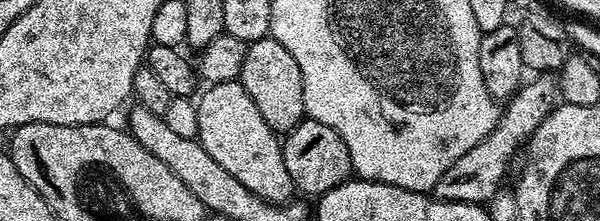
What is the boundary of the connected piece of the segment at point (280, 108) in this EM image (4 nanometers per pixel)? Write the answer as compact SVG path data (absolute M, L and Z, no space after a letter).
M265 38L248 45L246 62L242 62L239 82L246 94L250 94L254 106L258 106L266 126L270 126L272 132L287 134L306 119L302 98L302 70L298 70L294 54L290 54L290 50L282 46L282 42Z

